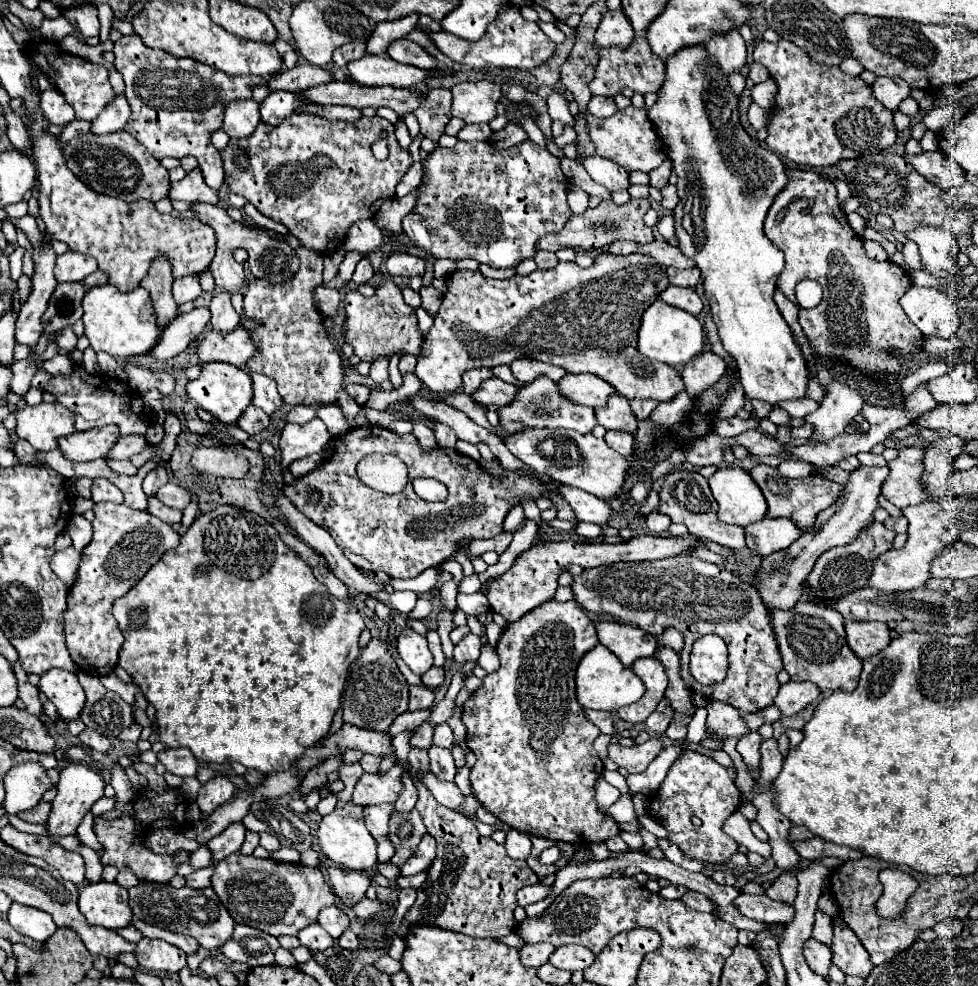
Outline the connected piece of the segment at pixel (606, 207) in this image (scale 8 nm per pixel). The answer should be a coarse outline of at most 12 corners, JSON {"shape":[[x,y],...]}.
{"shape":[[604,200],[572,216],[538,248],[602,250],[616,240],[648,244],[648,200]]}

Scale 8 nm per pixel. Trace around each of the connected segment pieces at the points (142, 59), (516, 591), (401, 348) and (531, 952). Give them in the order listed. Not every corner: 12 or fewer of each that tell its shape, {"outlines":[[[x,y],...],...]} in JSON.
{"outlines":[[[114,42],[132,116],[158,160],[194,156],[220,190],[224,108],[260,76]],[[690,534],[620,544],[544,540],[482,588],[516,622],[550,600],[558,576],[614,562],[660,560],[696,546]],[[394,280],[344,296],[360,360],[418,356],[424,334]],[[548,942],[526,944],[520,950],[524,966],[538,968],[556,950]]]}

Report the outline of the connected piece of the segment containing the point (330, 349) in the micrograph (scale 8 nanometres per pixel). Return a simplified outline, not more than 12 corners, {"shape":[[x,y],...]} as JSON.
{"shape":[[298,248],[294,280],[256,280],[240,328],[250,372],[286,404],[360,406],[314,304],[322,256]]}

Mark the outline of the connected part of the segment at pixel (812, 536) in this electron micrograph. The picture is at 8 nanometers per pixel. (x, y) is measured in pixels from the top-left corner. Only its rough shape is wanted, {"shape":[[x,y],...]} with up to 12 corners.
{"shape":[[860,466],[810,534],[762,558],[768,610],[792,608],[818,556],[872,524],[888,466]]}

